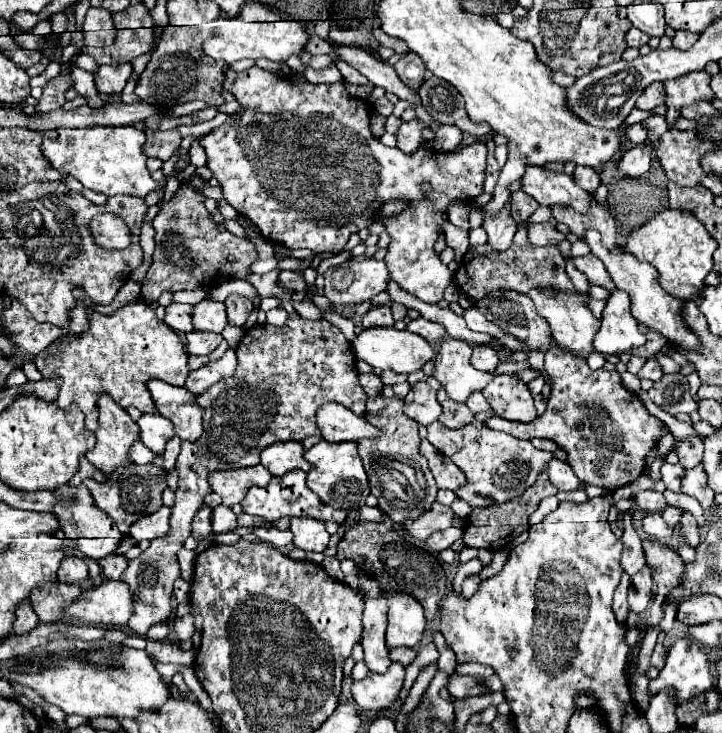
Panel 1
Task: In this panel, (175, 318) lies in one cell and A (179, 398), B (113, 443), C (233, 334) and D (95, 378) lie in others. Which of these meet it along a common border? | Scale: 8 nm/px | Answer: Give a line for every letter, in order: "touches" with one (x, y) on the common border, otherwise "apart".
A: apart
B: apart
C: apart
D: touches (169, 327)

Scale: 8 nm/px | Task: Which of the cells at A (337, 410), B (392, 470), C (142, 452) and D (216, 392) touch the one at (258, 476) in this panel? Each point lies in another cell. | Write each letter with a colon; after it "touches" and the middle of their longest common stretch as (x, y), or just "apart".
A: apart
B: apart
C: apart
D: touches (226, 470)

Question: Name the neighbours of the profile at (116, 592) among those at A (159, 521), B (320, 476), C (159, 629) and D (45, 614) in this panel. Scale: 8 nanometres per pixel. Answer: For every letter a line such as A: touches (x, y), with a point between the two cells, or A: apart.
A: apart
B: apart
C: apart
D: touches (73, 603)

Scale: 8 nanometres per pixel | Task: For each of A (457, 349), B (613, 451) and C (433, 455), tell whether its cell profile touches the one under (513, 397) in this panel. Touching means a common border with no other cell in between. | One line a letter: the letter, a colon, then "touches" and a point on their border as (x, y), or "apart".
A: touches (489, 382)
B: touches (514, 420)
C: apart

